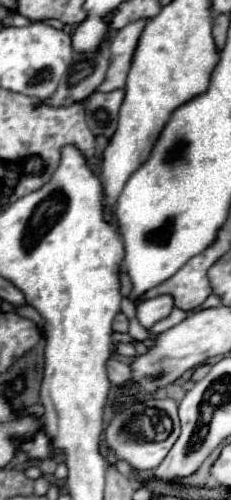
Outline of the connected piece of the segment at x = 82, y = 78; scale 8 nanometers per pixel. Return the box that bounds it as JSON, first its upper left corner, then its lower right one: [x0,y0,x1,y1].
[44,51,110,107]

